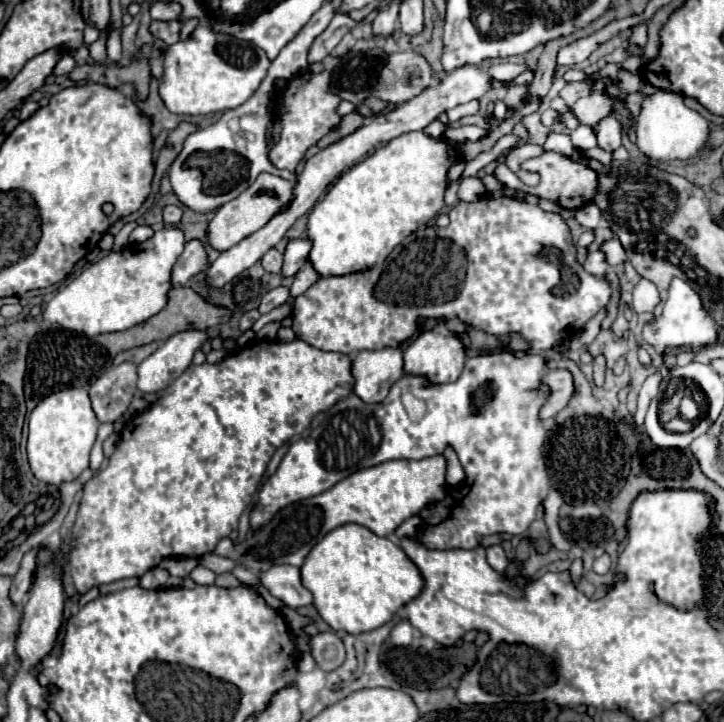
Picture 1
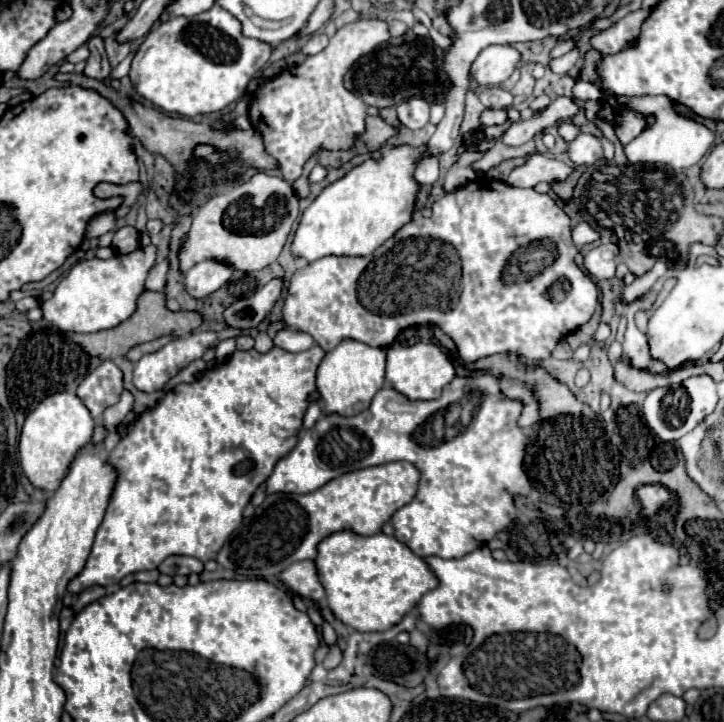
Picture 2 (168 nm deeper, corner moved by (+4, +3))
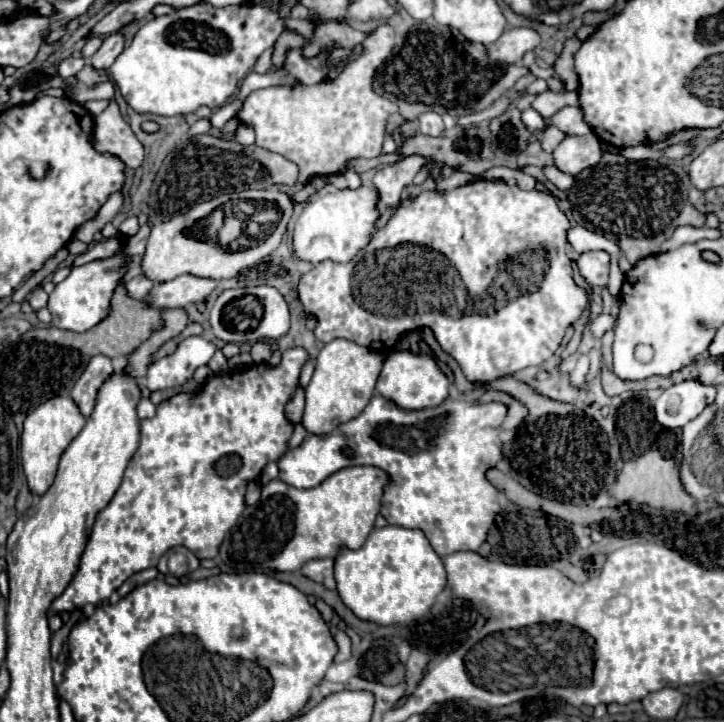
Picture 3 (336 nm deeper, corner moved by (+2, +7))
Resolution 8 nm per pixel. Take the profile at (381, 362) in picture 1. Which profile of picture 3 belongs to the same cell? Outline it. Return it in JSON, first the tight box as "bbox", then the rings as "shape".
{"bbox":[303,340,383,434],"shape":[[[331,340],[317,356],[317,366],[309,388],[305,390],[303,424],[311,434],[329,434],[339,424],[353,420],[363,412],[375,394],[375,384],[383,368],[383,356],[373,348],[359,346],[351,340]]]}

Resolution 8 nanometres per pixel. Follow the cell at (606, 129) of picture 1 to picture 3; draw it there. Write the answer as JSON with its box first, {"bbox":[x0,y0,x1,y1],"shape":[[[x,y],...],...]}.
{"bbox":[553,134,603,174],"shape":[[[595,134],[565,136],[565,140],[553,150],[555,164],[569,174],[579,174],[581,170],[595,166],[601,160],[601,156],[603,152]]]}

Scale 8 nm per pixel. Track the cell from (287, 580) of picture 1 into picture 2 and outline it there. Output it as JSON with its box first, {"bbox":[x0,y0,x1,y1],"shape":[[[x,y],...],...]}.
{"bbox":[279,560,325,602],"shape":[[[313,560],[293,562],[287,570],[281,572],[279,578],[291,590],[295,590],[303,598],[311,598],[311,600],[317,600],[317,602],[325,598],[325,588],[319,582],[317,568],[315,568],[315,562]]]}

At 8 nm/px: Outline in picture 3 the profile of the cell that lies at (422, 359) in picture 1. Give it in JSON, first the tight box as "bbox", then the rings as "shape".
{"bbox":[377,350,449,410],"shape":[[[393,350],[385,358],[377,392],[405,410],[421,410],[441,404],[449,396],[449,380],[431,354],[413,354],[409,350]]]}

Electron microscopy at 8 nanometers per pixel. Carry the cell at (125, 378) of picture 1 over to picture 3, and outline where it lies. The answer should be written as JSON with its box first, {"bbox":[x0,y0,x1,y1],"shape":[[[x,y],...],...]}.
{"bbox":[71,356,115,418],"shape":[[[95,356],[89,362],[89,366],[85,368],[85,372],[81,374],[81,378],[75,382],[75,386],[71,390],[71,398],[75,400],[75,404],[79,406],[79,410],[83,412],[85,418],[89,418],[89,414],[93,412],[97,392],[105,384],[105,380],[109,380],[113,376],[113,372],[115,372],[115,368],[113,368],[111,358]]]}

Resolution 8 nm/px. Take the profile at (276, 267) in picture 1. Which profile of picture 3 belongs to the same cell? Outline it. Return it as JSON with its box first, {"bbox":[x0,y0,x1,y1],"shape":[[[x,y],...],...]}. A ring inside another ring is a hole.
{"bbox":[141,190,293,282],"shape":[[[247,190],[247,200],[267,200],[267,202],[275,202],[279,206],[279,210],[283,212],[281,220],[277,222],[275,232],[263,240],[257,246],[245,248],[245,250],[237,250],[237,252],[227,252],[223,250],[217,242],[209,242],[209,240],[201,240],[193,234],[187,234],[189,228],[193,228],[199,220],[207,218],[216,208],[222,206],[230,200],[229,194],[223,196],[215,196],[208,201],[195,202],[195,206],[191,206],[191,210],[187,214],[179,214],[175,218],[163,224],[155,224],[151,228],[151,236],[147,240],[147,250],[141,262],[141,268],[145,272],[145,276],[149,276],[153,282],[167,282],[173,280],[175,276],[181,274],[193,274],[193,276],[201,276],[201,278],[213,278],[213,280],[223,280],[223,278],[233,278],[237,276],[241,270],[257,266],[265,256],[269,256],[283,240],[287,222],[293,216],[293,200],[285,194],[285,192],[277,192],[277,190]],[[171,250],[171,252],[169,252]]]}

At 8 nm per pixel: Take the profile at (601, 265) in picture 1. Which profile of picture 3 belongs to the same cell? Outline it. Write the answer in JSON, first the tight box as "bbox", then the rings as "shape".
{"bbox":[577,252,611,286],"shape":[[[585,252],[579,256],[577,266],[589,286],[607,286],[611,268],[611,256],[607,252]]]}

